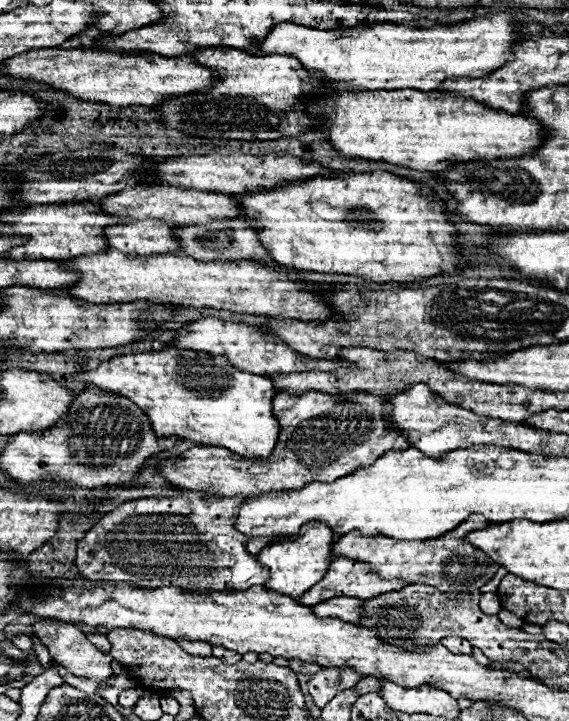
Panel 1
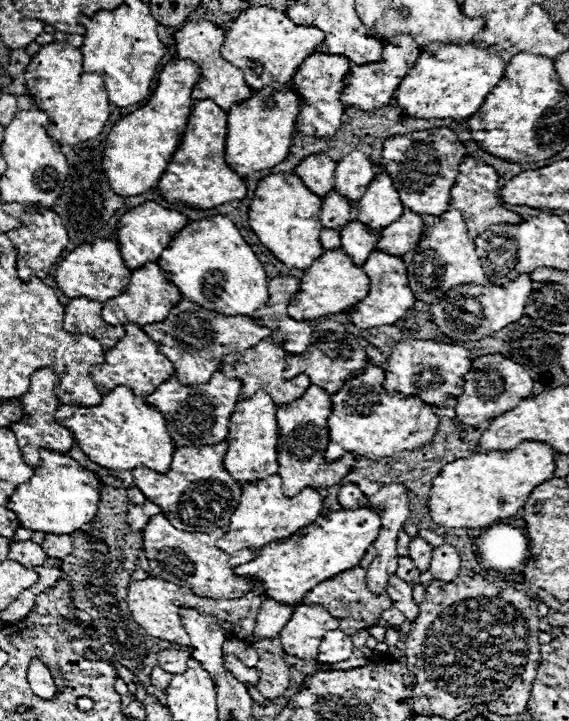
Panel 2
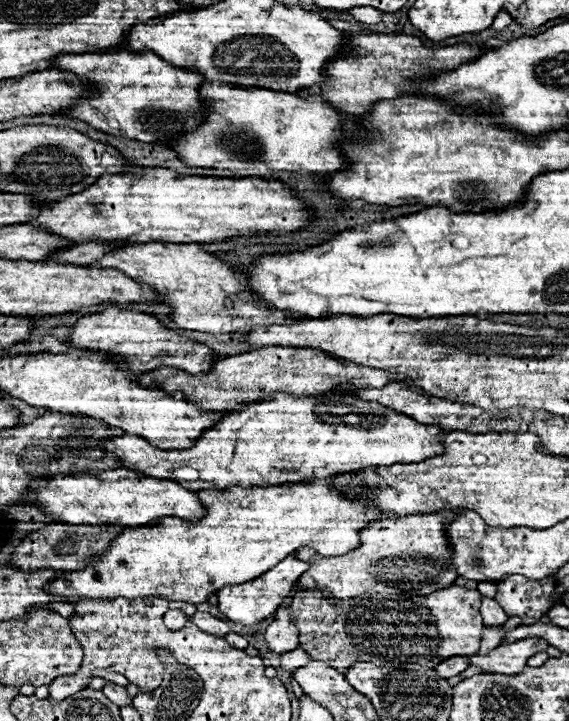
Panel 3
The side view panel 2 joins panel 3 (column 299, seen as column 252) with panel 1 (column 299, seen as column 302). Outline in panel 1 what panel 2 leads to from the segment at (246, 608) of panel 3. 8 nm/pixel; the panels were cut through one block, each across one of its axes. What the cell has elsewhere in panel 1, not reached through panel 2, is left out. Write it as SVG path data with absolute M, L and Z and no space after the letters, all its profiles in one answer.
M304 524L298 530L298 536L290 536L290 540L278 540L262 548L258 554L258 560L270 568L270 580L266 584L268 590L300 598L306 590L310 590L314 584L318 584L324 574L328 572L330 560L332 560L332 540L334 532L326 528L326 524Z

